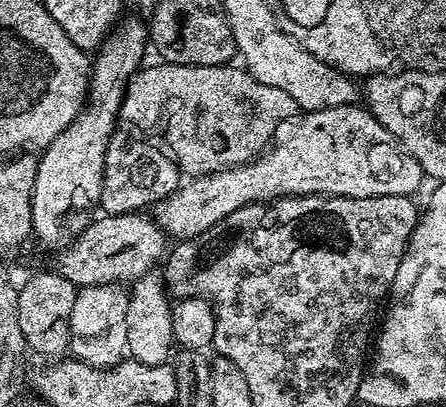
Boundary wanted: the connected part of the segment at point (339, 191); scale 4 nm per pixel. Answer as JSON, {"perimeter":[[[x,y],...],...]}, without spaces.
{"perimeter":[[[353,103],[304,111],[285,121],[275,132],[275,139],[270,147],[254,160],[239,167],[226,168],[211,175],[190,179],[154,205],[153,218],[168,237],[173,236],[175,240],[191,239],[204,233],[241,206],[274,202],[281,196],[411,196],[424,180],[417,158],[413,158],[413,154],[400,146],[397,138],[393,138],[393,134],[389,134],[389,130],[385,130],[385,126],[381,126],[381,122],[377,122],[377,118],[373,118],[373,114],[367,111],[366,107]]]}

